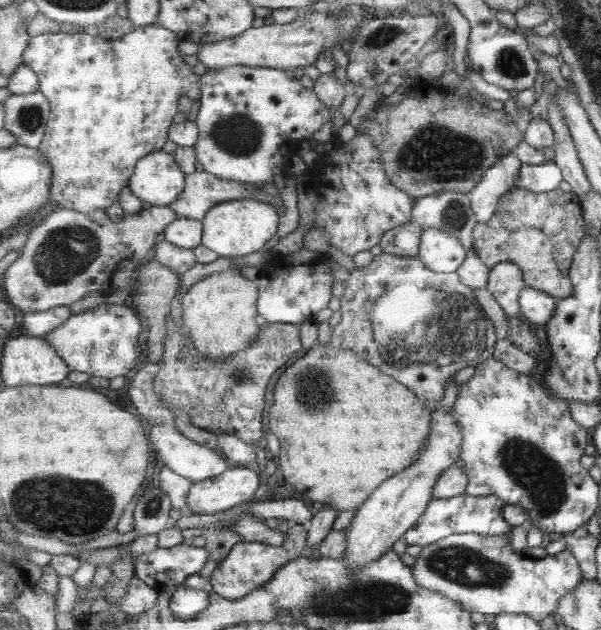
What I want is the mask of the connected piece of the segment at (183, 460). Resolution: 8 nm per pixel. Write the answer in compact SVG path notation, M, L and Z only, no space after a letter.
M174 424L152 427L150 437L165 465L193 483L222 475L231 467L219 449L192 441L180 434Z

